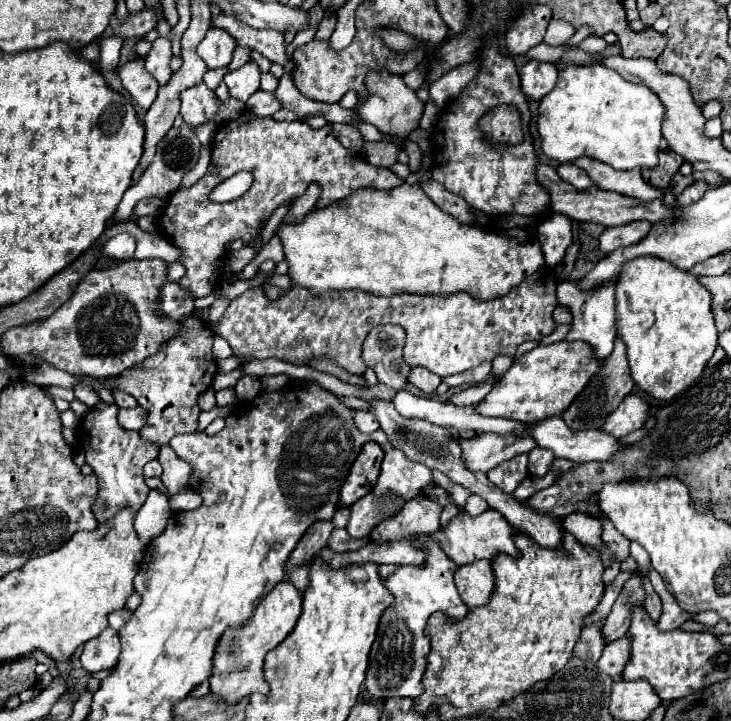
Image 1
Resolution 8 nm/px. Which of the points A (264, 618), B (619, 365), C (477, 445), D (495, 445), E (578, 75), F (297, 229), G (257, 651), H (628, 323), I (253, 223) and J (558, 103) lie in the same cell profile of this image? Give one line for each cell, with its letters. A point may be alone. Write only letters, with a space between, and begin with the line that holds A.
A G
B
C D
E J
F
H
I

